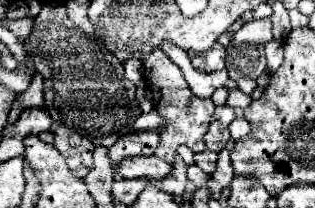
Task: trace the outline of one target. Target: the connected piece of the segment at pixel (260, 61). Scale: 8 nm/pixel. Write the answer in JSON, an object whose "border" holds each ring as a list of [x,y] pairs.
{"border":[[[259,19],[259,21],[249,21],[245,23],[231,39],[231,43],[227,45],[227,71],[229,71],[229,77],[233,81],[241,79],[241,77],[247,77],[247,79],[257,79],[263,71],[265,71],[265,45],[273,39],[273,23],[271,19]]]}

